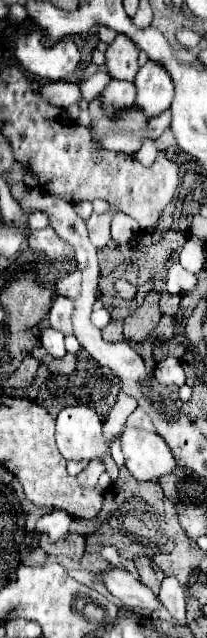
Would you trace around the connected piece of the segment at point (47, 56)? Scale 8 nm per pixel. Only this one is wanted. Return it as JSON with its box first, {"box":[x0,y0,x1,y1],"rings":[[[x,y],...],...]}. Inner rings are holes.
{"box":[17,32,79,80],"rings":[[[41,32],[19,36],[17,58],[33,78],[63,80],[79,64],[79,50],[71,40],[59,40],[59,44],[47,48],[41,42]]]}

